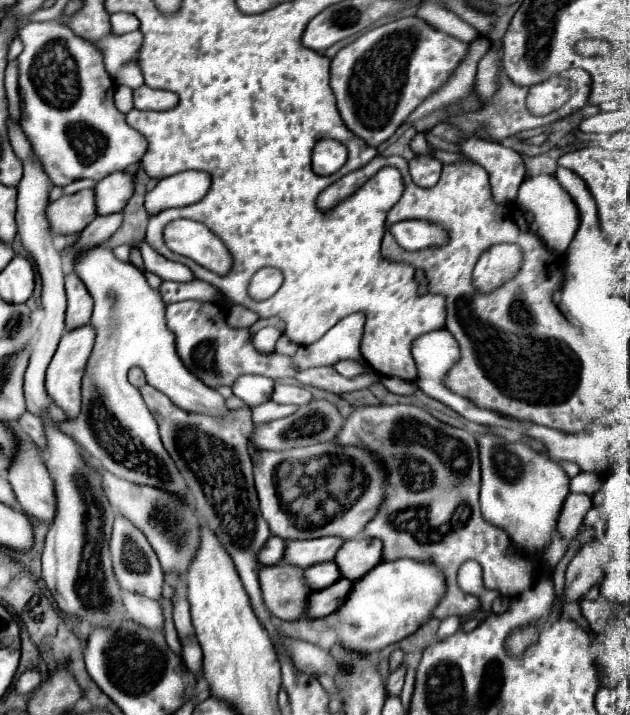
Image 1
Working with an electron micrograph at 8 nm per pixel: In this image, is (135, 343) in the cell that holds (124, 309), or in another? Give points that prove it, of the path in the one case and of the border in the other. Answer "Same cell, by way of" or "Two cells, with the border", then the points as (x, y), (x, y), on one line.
Same cell, by way of (130, 326)

